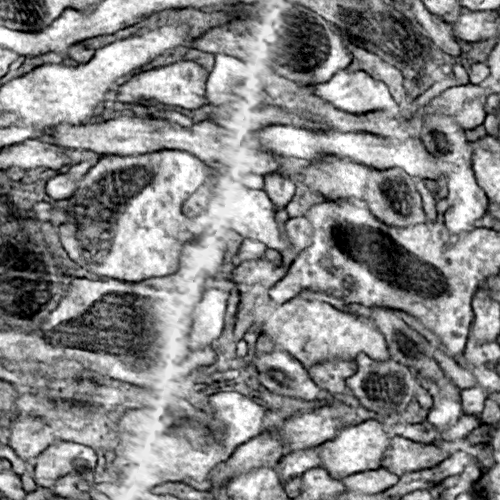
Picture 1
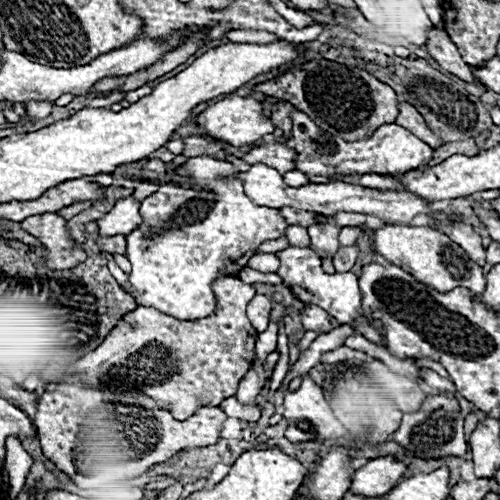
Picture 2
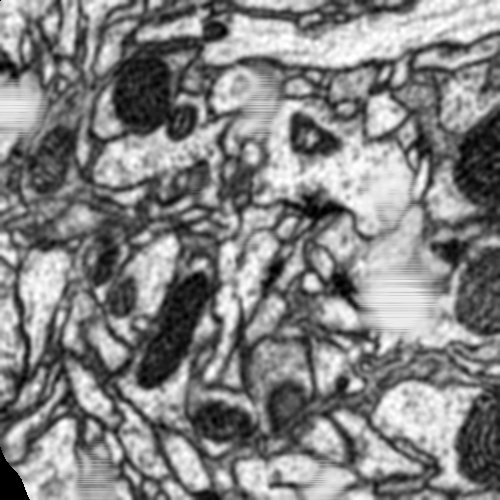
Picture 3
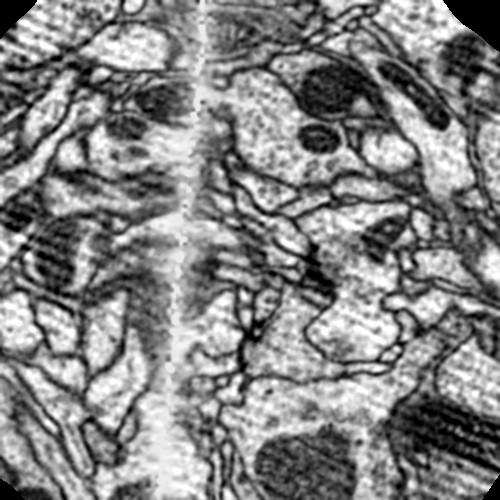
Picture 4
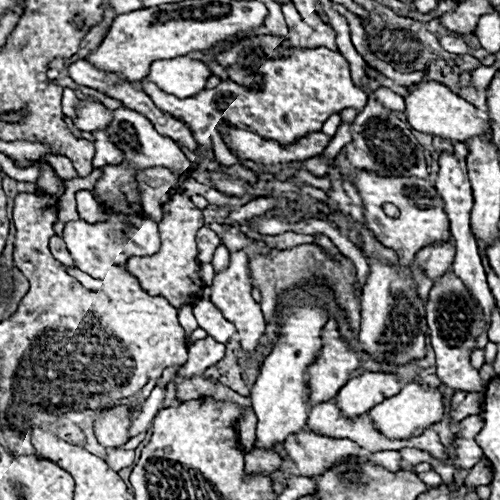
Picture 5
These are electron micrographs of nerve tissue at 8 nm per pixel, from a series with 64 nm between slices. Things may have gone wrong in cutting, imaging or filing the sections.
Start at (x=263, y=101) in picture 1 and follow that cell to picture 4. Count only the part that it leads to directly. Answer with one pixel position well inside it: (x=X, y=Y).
(x=363, y=188)

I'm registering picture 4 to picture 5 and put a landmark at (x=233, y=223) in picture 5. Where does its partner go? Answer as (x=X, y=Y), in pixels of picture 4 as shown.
(x=257, y=272)

